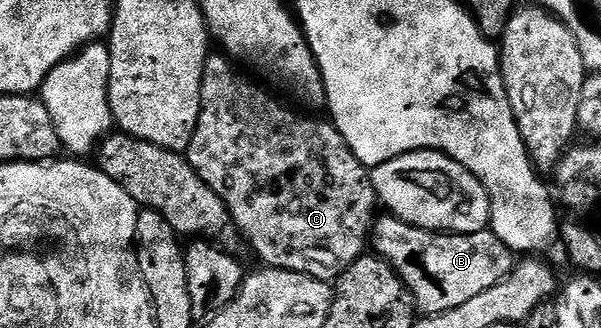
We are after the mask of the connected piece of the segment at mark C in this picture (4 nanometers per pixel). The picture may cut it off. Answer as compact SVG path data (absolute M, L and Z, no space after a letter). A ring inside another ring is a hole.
M213 52L204 64L202 71L202 91L200 92L200 114L194 131L193 139L187 149L188 162L198 171L198 175L209 187L223 199L228 208L228 214L232 216L232 222L240 231L241 238L250 248L256 252L256 257L269 269L285 269L302 275L310 275L319 281L335 282L337 277L350 267L359 257L365 256L366 246L370 241L370 234L374 224L374 218L378 213L378 198L376 188L372 185L372 175L369 166L362 164L350 151L346 139L342 139L340 132L336 130L331 120L315 121L312 117L303 117L284 105L279 105L264 89L259 89L252 81L247 81L242 74L236 73L237 66L223 52Z

